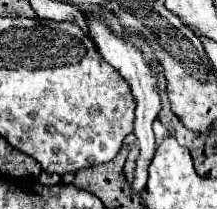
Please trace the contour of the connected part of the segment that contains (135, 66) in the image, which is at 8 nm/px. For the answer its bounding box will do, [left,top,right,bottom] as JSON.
[87,16,161,190]

